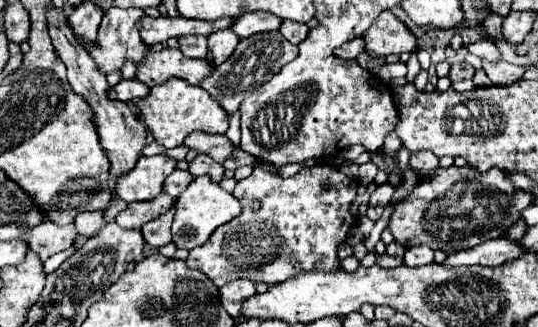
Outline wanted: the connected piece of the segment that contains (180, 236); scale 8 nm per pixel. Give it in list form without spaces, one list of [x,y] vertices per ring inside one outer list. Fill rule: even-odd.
[[[198,176],[188,184],[186,192],[182,192],[182,196],[176,200],[172,240],[178,248],[192,250],[192,248],[204,244],[218,226],[234,220],[240,212],[242,212],[242,204],[236,196],[226,192],[218,182],[210,180],[210,176]]]

